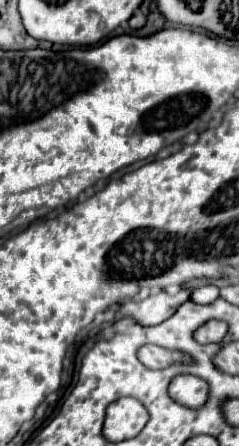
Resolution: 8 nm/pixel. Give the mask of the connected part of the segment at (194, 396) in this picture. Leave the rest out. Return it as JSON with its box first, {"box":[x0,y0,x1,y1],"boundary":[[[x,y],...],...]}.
{"box":[168,374,208,406],"boundary":[[[178,374],[172,378],[168,392],[176,402],[184,406],[202,406],[208,396],[208,384],[198,376]]]}

